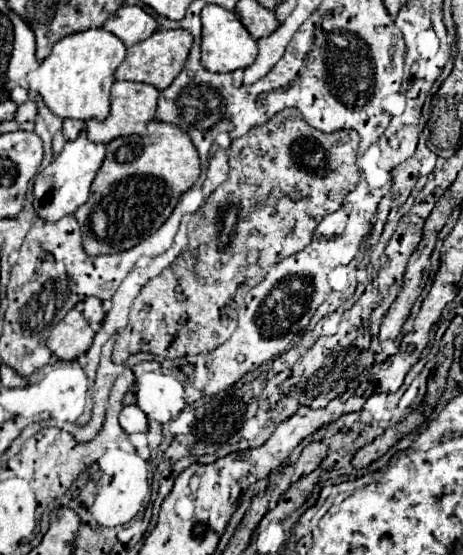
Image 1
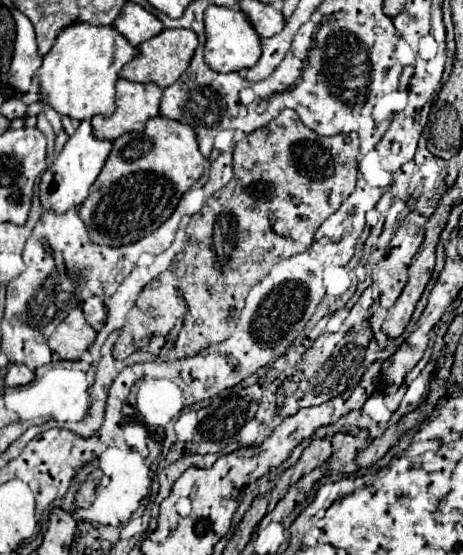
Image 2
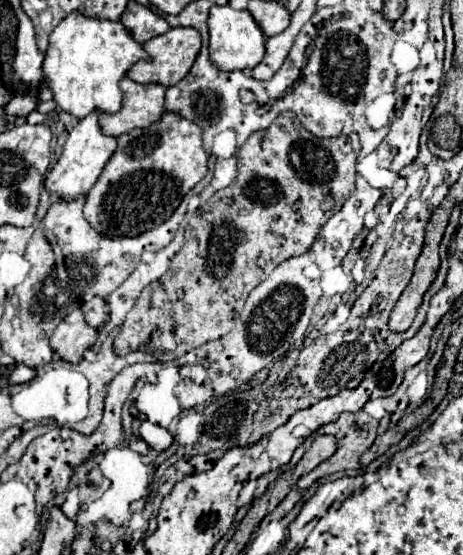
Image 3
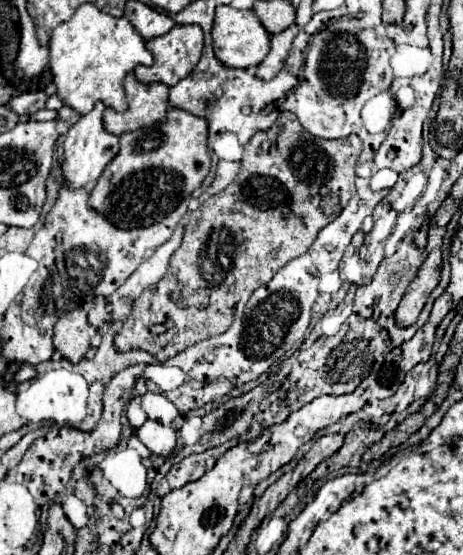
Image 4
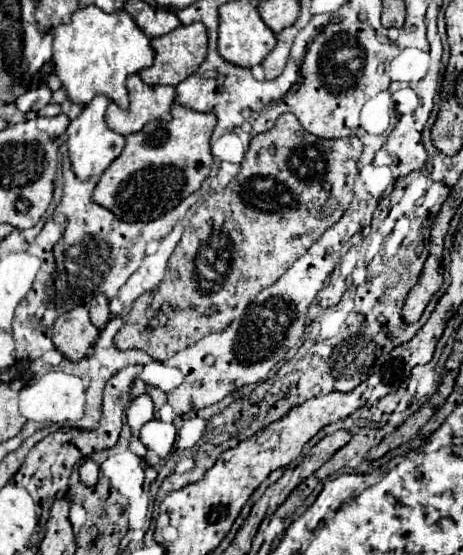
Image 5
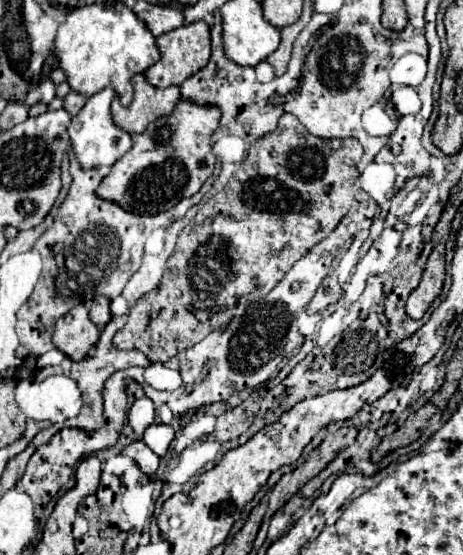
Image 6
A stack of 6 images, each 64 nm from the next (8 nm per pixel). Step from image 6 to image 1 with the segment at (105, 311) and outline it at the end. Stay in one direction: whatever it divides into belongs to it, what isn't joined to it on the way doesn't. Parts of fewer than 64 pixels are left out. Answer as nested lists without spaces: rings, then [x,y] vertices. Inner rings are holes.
[[[88,298],[82,302],[82,314],[84,318],[92,324],[92,326],[98,326],[102,320],[104,320],[104,310],[102,310],[102,302],[98,298]]]

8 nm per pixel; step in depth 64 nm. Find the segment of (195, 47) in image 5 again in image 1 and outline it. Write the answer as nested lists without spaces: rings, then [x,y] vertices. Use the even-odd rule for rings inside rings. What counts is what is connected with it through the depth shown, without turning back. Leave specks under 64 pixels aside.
[[[156,30],[144,42],[138,42],[128,48],[128,58],[118,66],[116,80],[144,82],[158,90],[164,90],[184,68],[190,46],[192,46],[192,34],[188,34],[188,30]]]

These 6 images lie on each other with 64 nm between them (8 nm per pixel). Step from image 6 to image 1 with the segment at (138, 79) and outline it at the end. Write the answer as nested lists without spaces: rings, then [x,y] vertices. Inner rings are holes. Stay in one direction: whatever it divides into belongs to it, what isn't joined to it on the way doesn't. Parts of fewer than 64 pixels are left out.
[[[114,82],[112,84],[112,108],[106,120],[88,120],[86,122],[86,134],[92,138],[92,142],[110,142],[120,136],[132,136],[138,134],[142,136],[146,130],[146,124],[154,118],[156,112],[156,100],[158,100],[158,90],[150,84],[140,84],[140,82]]]

